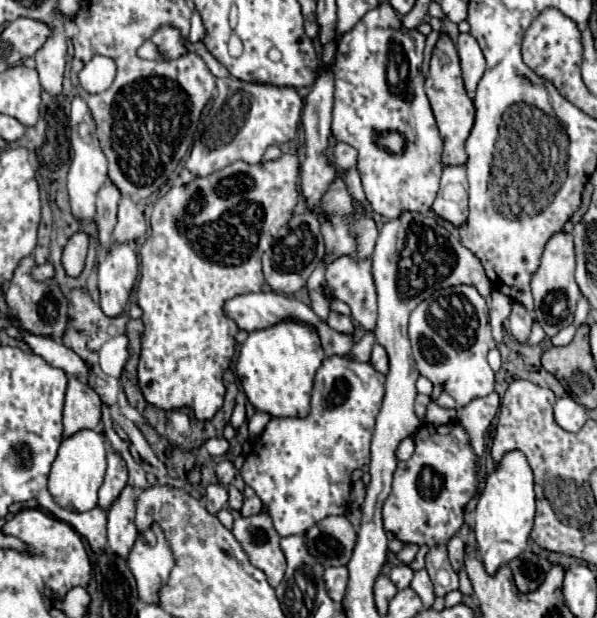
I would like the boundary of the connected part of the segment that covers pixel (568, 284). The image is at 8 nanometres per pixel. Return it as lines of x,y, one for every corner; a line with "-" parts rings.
557,231
553,233
553,237
549,237
549,241
545,243
545,249
543,249
543,255
541,255
541,265
537,267
537,273
533,273
533,281
531,281
531,291
533,291
533,297
535,297
535,307
537,311
541,311
541,305
543,305
543,297
549,293
549,291
561,291
565,297
567,297
567,303
569,303
569,317
563,319
561,323
557,325
549,325
545,323
545,319
539,315
539,321
545,329
545,333
549,337
553,337
555,333
559,333
563,327
567,327
571,321
573,321
573,311
575,311
575,305
579,301
579,287
575,283
575,251
573,251
573,235
567,233
567,231

